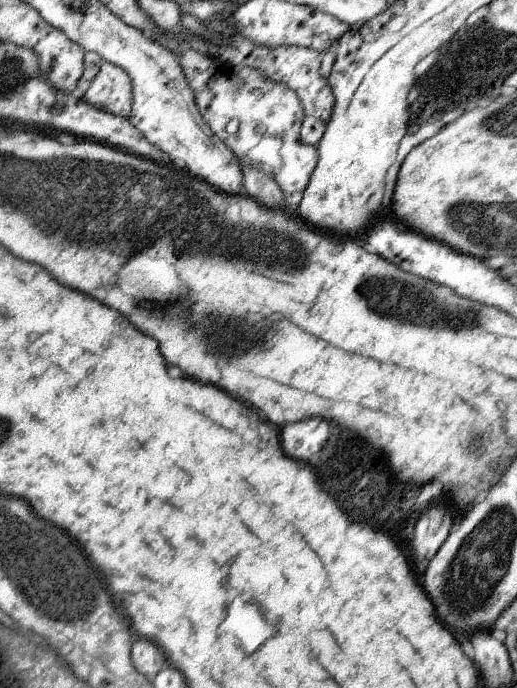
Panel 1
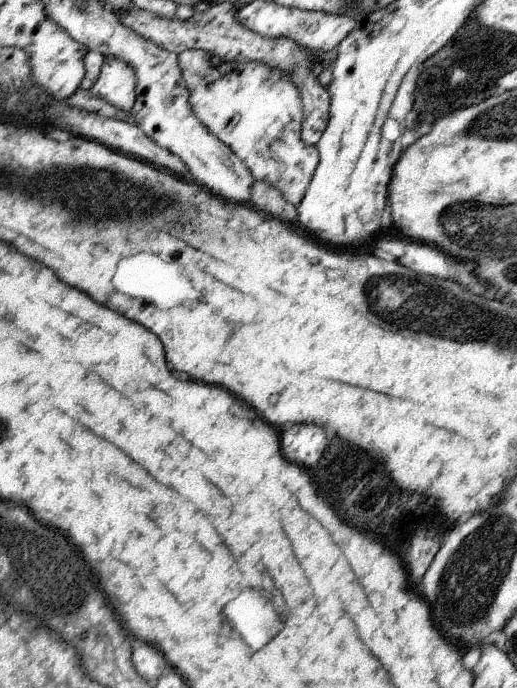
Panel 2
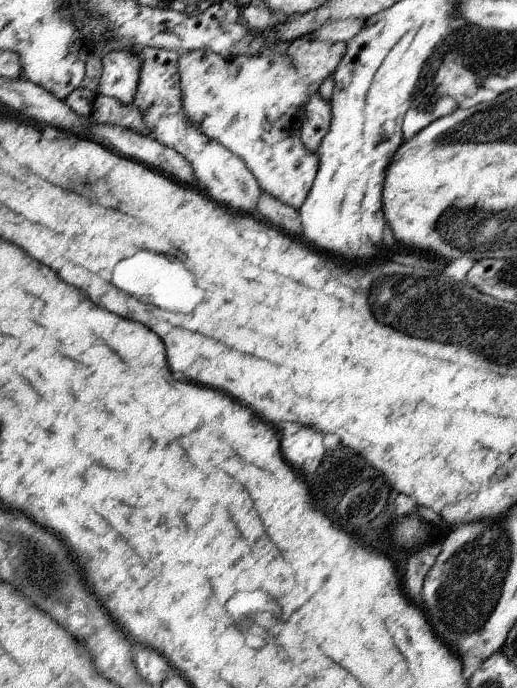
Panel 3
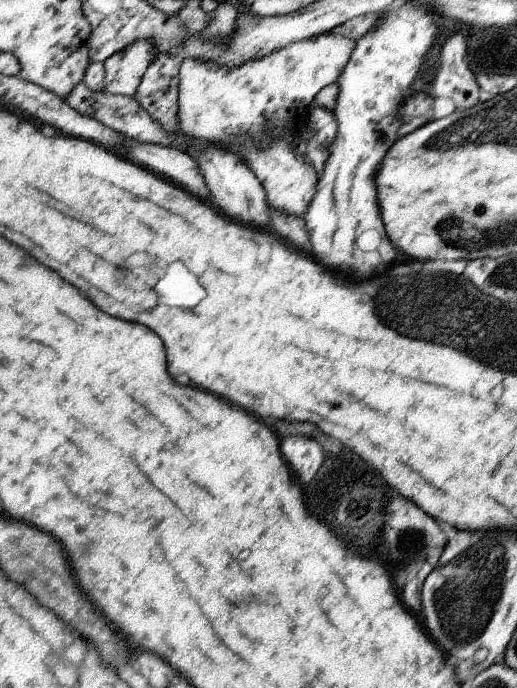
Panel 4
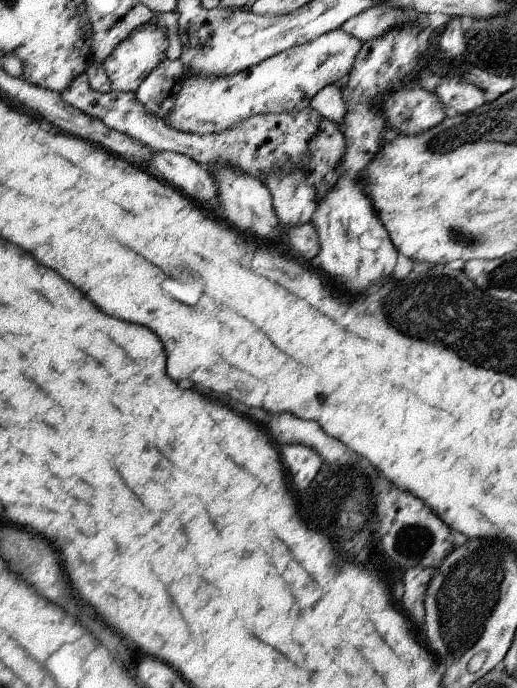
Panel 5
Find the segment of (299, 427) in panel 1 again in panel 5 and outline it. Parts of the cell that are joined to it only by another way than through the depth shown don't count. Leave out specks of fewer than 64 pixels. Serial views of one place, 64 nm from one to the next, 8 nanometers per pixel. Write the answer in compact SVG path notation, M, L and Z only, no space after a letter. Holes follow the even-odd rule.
M288 444L282 446L282 462L288 474L292 476L292 486L296 490L308 488L322 466L322 460L314 450L304 446L288 446Z

